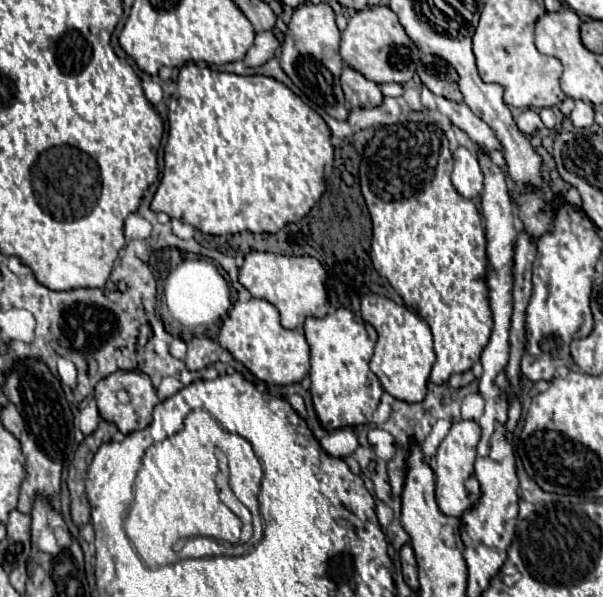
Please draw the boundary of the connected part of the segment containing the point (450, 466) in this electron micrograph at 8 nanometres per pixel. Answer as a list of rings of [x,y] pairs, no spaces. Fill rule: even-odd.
[[[460,420],[452,424],[448,436],[438,446],[438,454],[434,460],[436,474],[436,502],[442,514],[460,518],[466,510],[470,510],[480,498],[480,482],[474,476],[474,460],[476,460],[476,444],[480,440],[480,426],[474,420]]]

